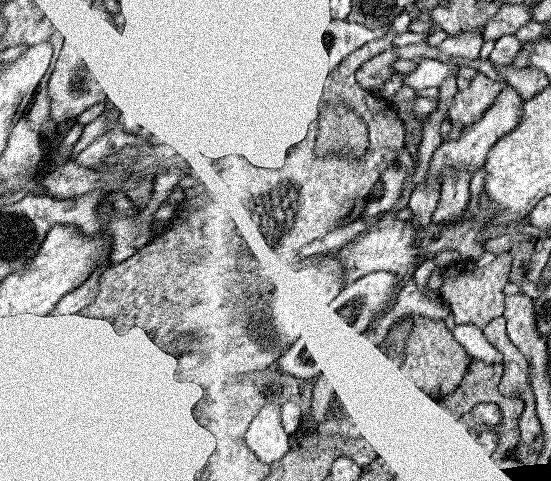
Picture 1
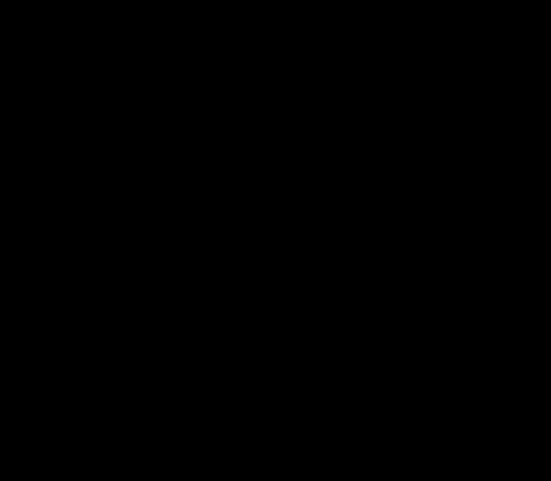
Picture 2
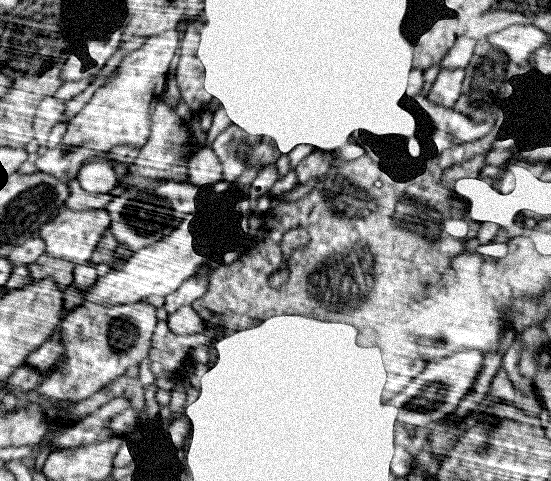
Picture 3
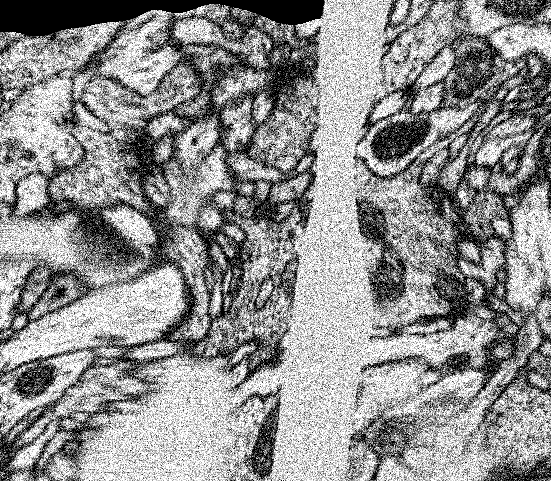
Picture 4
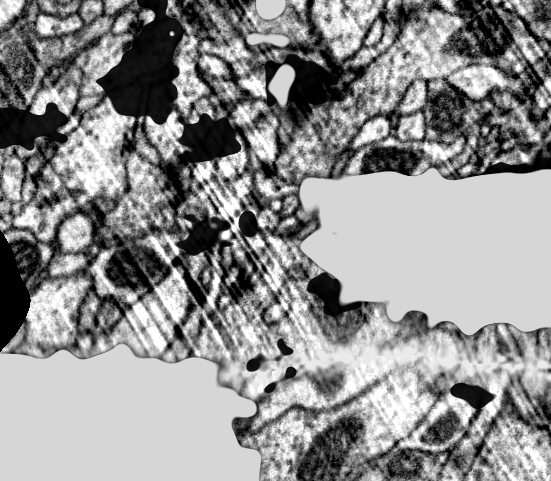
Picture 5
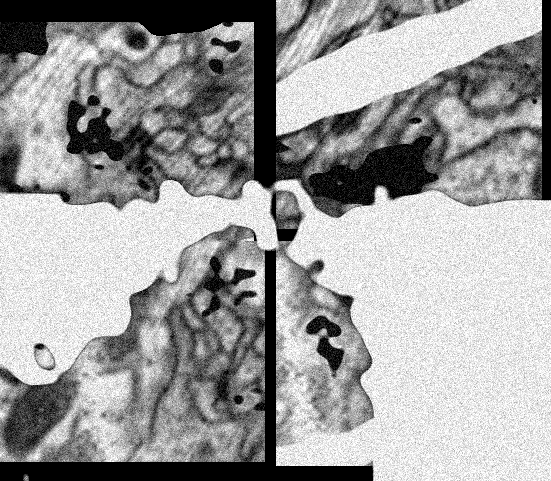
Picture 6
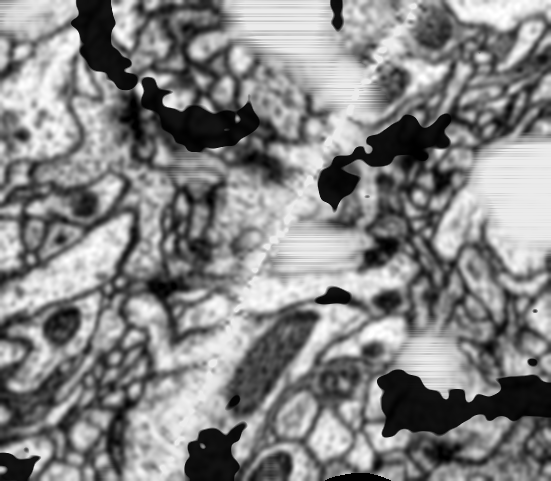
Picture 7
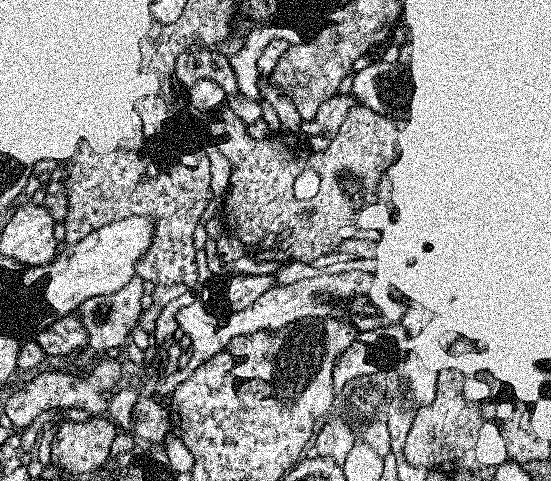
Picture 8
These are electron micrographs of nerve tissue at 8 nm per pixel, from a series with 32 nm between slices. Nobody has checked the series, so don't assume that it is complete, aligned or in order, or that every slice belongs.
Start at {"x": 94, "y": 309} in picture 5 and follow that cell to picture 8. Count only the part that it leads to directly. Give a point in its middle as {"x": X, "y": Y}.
{"x": 56, "y": 203}

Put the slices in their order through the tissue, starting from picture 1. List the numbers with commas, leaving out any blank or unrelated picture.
1, 3, 5, 4, 7, 6, 8

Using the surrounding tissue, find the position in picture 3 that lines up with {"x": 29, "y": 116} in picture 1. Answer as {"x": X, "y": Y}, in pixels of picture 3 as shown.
{"x": 165, "y": 102}

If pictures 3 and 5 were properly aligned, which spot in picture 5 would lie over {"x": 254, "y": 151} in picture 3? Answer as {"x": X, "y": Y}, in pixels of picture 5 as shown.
{"x": 243, "y": 199}

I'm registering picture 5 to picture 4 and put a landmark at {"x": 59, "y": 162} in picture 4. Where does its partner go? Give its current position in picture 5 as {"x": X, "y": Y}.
{"x": 105, "y": 200}

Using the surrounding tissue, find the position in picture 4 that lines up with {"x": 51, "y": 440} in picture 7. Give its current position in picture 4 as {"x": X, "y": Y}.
{"x": 27, "y": 477}

